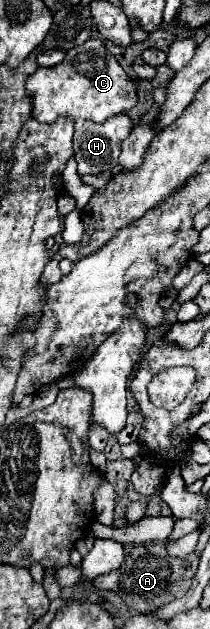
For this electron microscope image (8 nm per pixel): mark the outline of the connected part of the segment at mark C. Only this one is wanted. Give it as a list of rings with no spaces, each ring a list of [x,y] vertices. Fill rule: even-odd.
[[[98,38],[86,40],[82,46],[68,50],[62,64],[54,68],[38,68],[28,78],[28,90],[34,92],[32,116],[38,122],[54,122],[60,116],[104,122],[114,114],[128,112],[138,102],[134,82]]]

